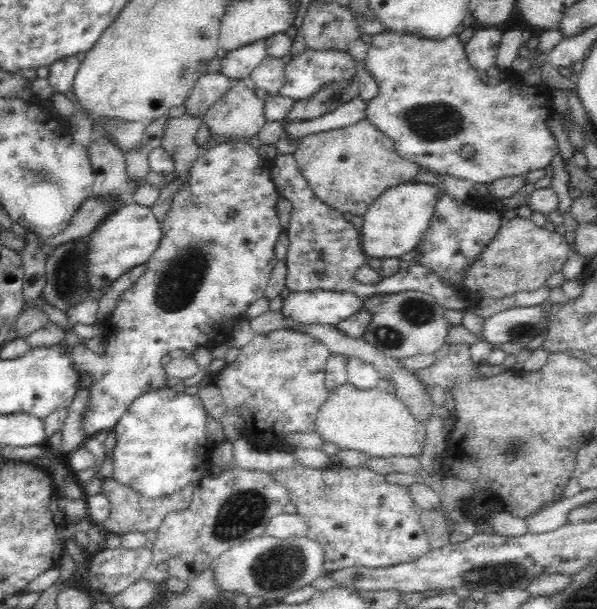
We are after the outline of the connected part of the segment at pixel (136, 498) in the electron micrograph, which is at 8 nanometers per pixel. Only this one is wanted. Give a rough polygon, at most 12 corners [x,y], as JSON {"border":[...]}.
{"border":[[112,477],[106,533],[157,532],[165,515],[189,507],[199,481],[147,499]]}

